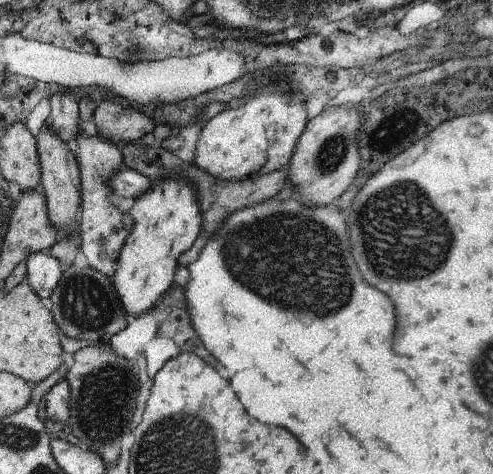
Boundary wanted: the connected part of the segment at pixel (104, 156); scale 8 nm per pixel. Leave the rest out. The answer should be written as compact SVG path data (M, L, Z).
M77 128L77 164L79 164L79 174L81 174L81 190L83 190L83 198L81 198L81 208L79 208L79 216L77 216L77 224L79 224L79 236L81 236L81 252L89 264L89 268L101 272L103 276L107 276L109 280L113 278L115 270L117 270L117 260L119 260L119 250L125 244L131 228L123 226L123 214L117 212L117 208L113 206L113 202L109 200L109 188L107 188L107 180L117 172L117 164L123 162L119 150L115 148L115 144L99 134L95 136L85 136L81 128Z

